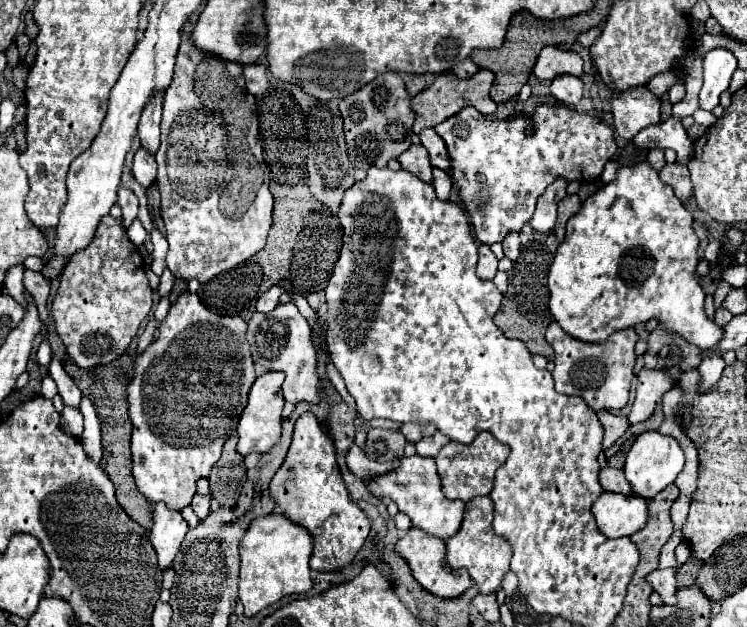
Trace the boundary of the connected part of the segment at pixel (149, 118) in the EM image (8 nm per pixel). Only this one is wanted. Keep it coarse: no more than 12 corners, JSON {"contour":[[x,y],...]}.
{"contour":[[164,92],[148,98],[138,132],[142,148],[156,154]]}

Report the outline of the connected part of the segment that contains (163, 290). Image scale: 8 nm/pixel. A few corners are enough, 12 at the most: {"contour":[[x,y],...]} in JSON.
{"contour":[[164,268],[160,276],[160,298],[168,296],[174,274],[168,268]]}

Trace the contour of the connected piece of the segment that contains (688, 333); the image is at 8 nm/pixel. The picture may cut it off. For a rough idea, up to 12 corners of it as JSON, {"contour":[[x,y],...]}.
{"contour":[[648,162],[566,224],[548,308],[574,338],[658,318],[726,362],[692,216]]}

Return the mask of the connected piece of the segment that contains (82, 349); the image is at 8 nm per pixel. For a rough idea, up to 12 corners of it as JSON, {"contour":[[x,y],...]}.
{"contour":[[104,216],[52,304],[80,368],[110,364],[150,308],[144,260]]}

